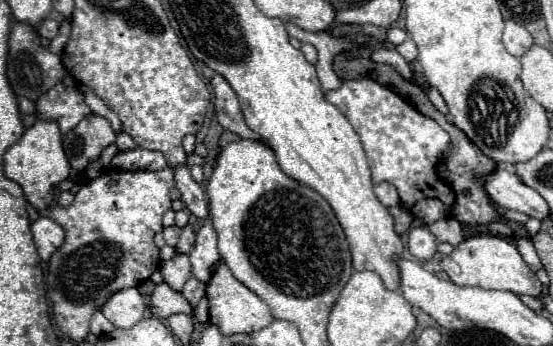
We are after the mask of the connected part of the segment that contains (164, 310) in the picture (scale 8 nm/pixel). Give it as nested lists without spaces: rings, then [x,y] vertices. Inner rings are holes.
[[[165,282],[155,286],[153,294],[149,296],[149,310],[153,316],[157,316],[161,320],[165,320],[177,312],[193,314],[193,306],[189,306],[189,302],[183,298],[183,294],[171,290]]]

